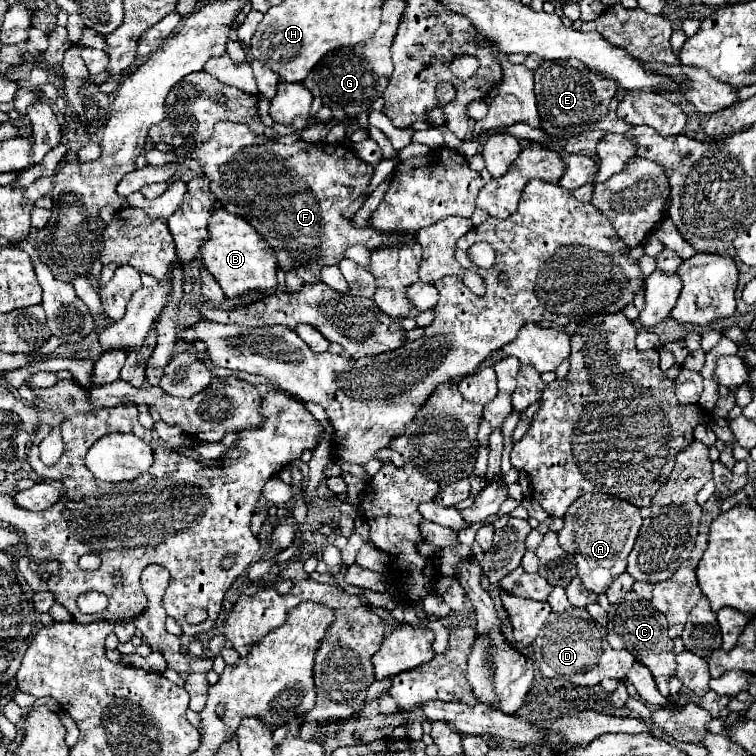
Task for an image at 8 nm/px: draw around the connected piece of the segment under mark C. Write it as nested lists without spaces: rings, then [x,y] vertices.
[[[634,591],[626,593],[626,597],[618,605],[610,605],[608,609],[608,643],[614,649],[626,649],[634,655],[634,659],[646,665],[660,689],[662,695],[668,695],[668,679],[676,673],[674,661],[674,641],[666,633],[666,617],[654,609],[654,605]]]

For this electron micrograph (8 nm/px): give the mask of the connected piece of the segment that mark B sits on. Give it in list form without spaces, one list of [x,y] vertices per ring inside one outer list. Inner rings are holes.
[[[216,207],[210,221],[210,239],[202,245],[202,263],[220,283],[226,297],[234,299],[246,291],[266,291],[276,285],[278,261],[270,245],[266,245],[264,237],[242,217],[228,213],[224,207]]]

